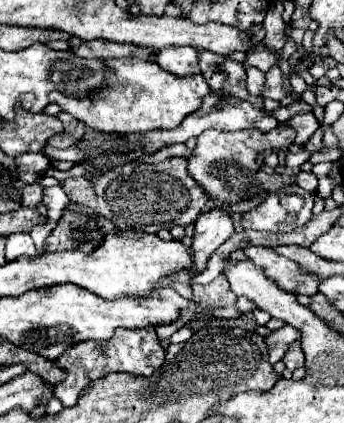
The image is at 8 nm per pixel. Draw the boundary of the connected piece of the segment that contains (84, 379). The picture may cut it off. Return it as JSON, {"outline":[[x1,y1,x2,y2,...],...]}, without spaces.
{"outline":[[147,326,143,330,115,330,113,338,107,342,79,342,71,346,71,350,65,350,55,364,67,372,67,378,55,386,53,394,63,402,63,406,75,406,77,396,83,388,91,384,95,378,103,378,109,372,129,372,137,376,151,376,165,360,165,350,159,344,159,338,155,334,155,326]]}

